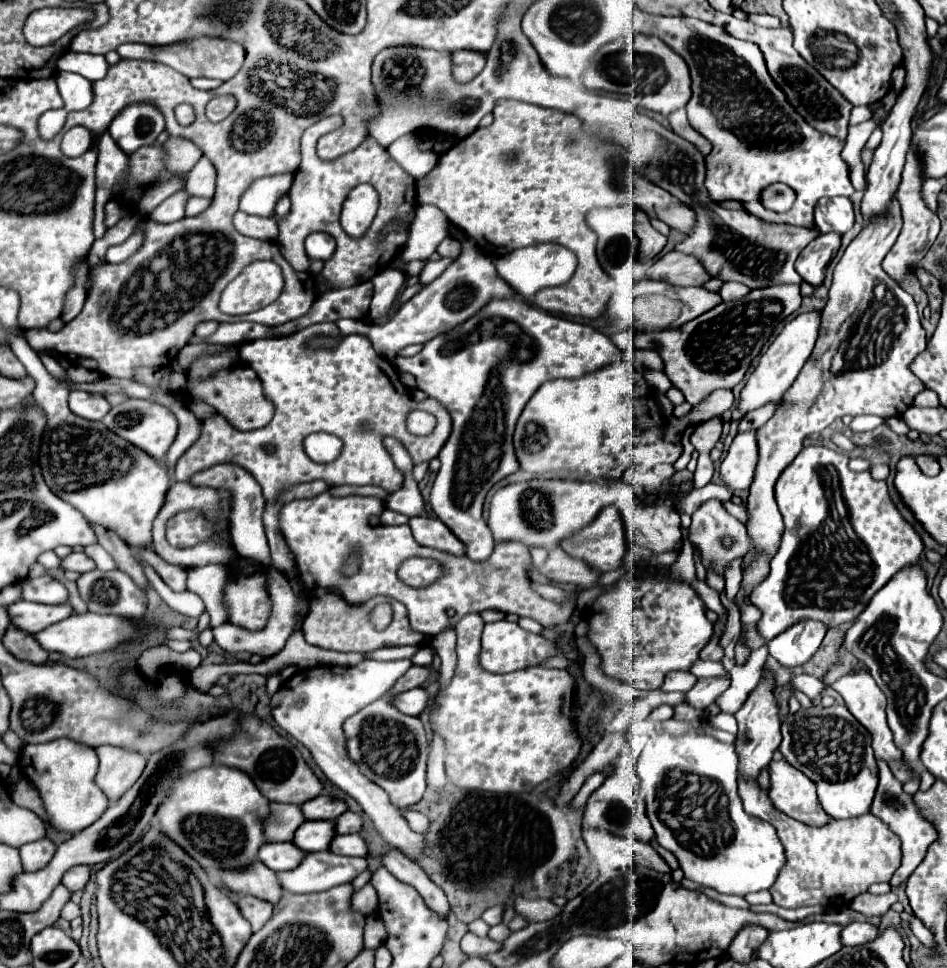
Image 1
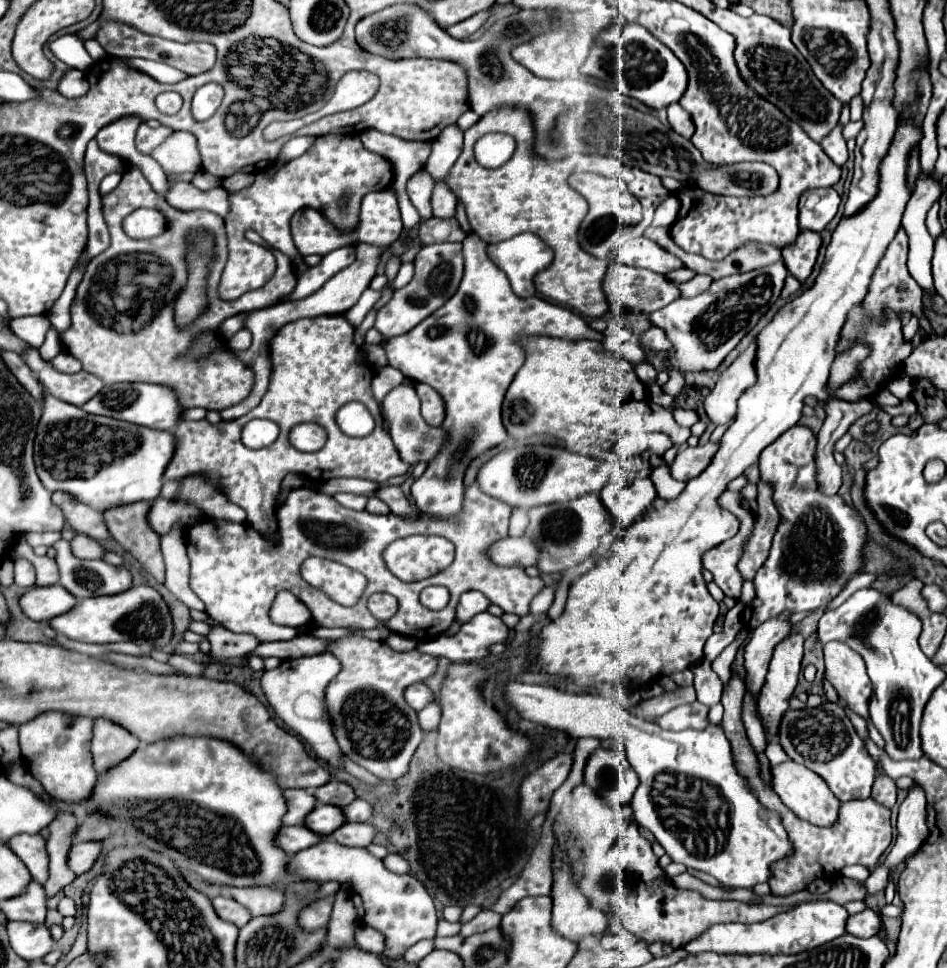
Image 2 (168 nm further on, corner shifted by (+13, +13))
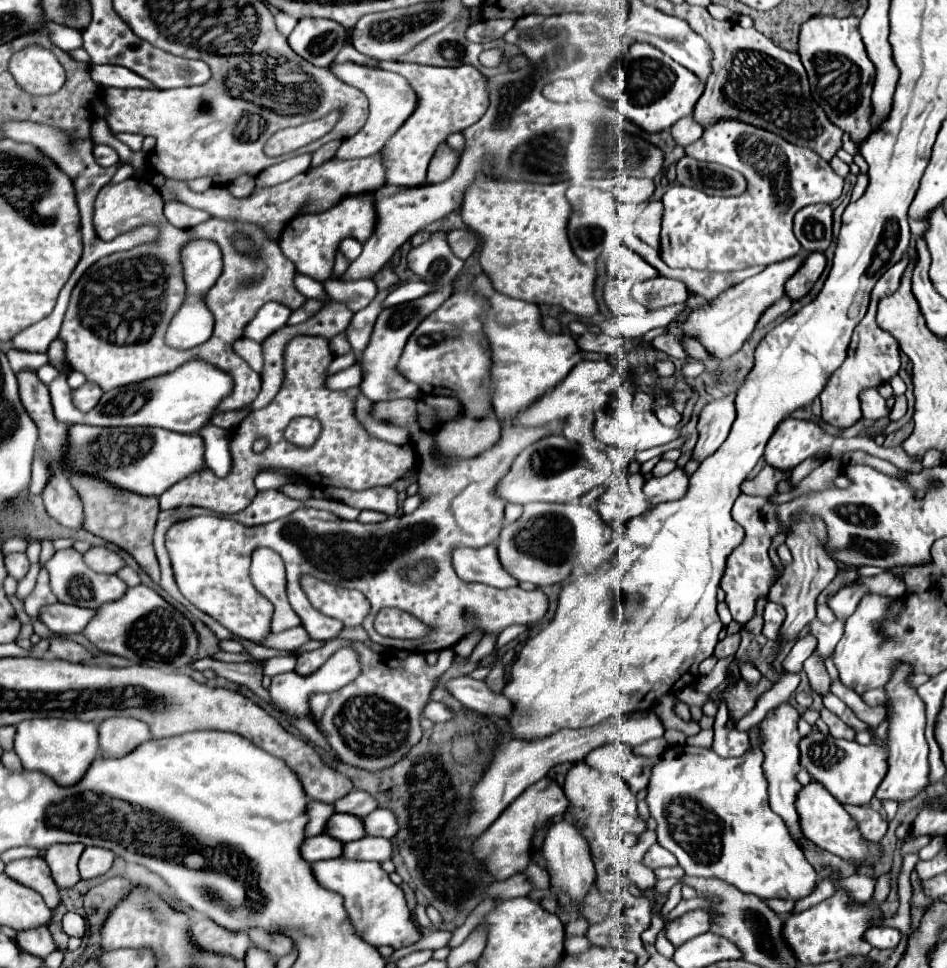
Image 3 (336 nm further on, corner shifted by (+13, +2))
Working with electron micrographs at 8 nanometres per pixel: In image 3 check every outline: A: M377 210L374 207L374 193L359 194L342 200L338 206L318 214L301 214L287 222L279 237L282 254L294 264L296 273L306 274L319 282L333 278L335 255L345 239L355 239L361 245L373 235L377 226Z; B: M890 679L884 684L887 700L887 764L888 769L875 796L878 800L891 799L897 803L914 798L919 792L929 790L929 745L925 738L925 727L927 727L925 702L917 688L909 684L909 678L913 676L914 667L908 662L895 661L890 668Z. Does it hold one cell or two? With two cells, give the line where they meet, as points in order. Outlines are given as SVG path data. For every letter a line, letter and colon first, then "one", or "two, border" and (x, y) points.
A: one
B: one

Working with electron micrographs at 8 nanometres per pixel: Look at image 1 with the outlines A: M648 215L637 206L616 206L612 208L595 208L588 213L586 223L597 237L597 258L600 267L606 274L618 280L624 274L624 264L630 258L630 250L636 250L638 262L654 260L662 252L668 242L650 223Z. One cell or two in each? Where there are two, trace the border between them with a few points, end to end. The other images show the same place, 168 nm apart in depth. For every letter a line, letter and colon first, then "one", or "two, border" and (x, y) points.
A: one

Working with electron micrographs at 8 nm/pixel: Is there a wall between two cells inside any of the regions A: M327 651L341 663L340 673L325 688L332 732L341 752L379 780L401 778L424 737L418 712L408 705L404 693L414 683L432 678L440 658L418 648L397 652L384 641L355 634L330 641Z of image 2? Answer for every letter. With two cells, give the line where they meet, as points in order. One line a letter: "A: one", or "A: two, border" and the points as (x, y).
A: one

